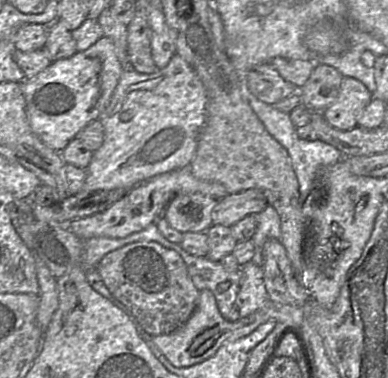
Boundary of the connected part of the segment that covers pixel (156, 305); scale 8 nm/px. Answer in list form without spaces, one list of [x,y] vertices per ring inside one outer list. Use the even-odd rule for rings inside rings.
[[[138,241],[107,253],[97,264],[96,271],[110,293],[131,311],[142,329],[151,336],[175,331],[190,318],[198,304],[200,290],[192,282],[182,257],[155,241]]]

